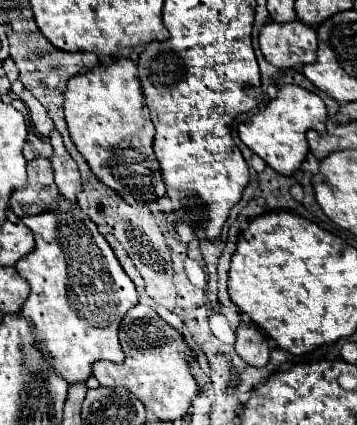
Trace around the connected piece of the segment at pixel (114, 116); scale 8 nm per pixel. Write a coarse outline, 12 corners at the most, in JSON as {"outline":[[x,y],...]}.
{"outline":[[132,59],[70,79],[64,111],[100,181],[164,195]]}

